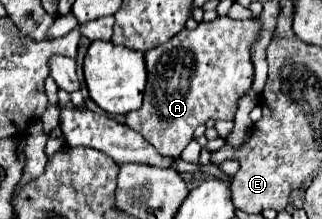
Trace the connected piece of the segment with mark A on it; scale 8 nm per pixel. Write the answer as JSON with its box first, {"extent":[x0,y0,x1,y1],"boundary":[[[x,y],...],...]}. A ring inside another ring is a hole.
{"extent":[126,17,260,157],"boundary":[[[216,17],[210,23],[200,23],[194,31],[184,29],[174,35],[170,41],[144,53],[148,83],[144,91],[144,103],[138,111],[126,115],[126,125],[138,131],[150,145],[162,155],[180,157],[182,149],[192,141],[194,129],[204,125],[208,119],[234,119],[240,97],[252,87],[254,81],[254,63],[252,63],[252,45],[260,39],[260,21],[234,21],[230,17]]]}

